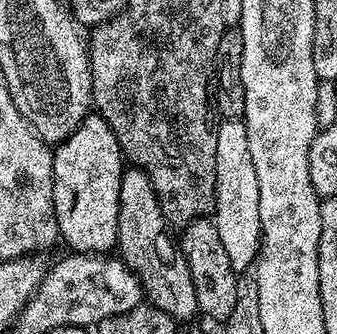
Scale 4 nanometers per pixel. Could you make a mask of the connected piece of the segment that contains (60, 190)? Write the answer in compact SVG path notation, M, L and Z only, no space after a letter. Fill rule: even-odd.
M89 113L80 128L69 135L63 143L52 152L52 176L54 176L54 213L56 214L56 230L61 240L69 243L71 250L76 253L108 253L116 247L118 233L118 193L120 178L124 176L125 156L120 150L120 142L110 125L99 113Z

